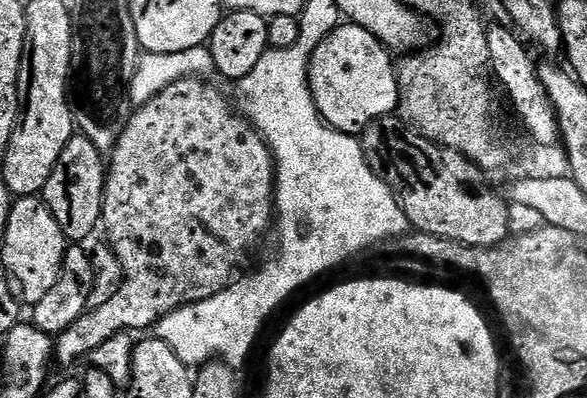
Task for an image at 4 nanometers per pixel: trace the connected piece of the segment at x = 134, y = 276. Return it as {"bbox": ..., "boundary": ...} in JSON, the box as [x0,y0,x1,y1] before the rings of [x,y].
{"bbox":[53,77,277,365],"boundary":[[[186,77],[169,87],[165,91],[158,93],[152,101],[138,106],[132,112],[129,123],[117,139],[115,148],[109,154],[109,164],[106,166],[107,186],[103,192],[103,220],[102,228],[107,228],[106,244],[110,245],[112,251],[121,259],[123,268],[123,286],[105,307],[96,309],[88,308],[86,313],[77,319],[67,330],[58,334],[53,341],[53,357],[56,362],[63,365],[71,365],[74,361],[90,358],[91,352],[101,343],[113,339],[118,333],[136,331],[135,329],[147,329],[155,327],[163,317],[173,311],[177,311],[183,305],[195,304],[201,300],[207,300],[211,296],[217,295],[224,288],[230,285],[233,278],[240,272],[239,264],[247,257],[247,252],[262,239],[267,233],[267,228],[273,225],[273,206],[275,204],[275,168],[277,162],[271,155],[271,149],[267,146],[250,121],[243,116],[242,112],[234,104],[227,102],[227,97],[219,89],[207,85],[206,80],[198,77]]]}

